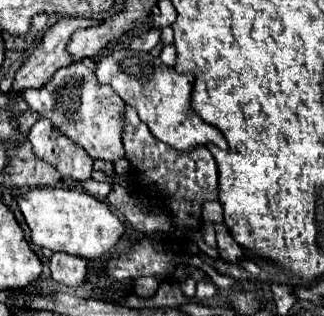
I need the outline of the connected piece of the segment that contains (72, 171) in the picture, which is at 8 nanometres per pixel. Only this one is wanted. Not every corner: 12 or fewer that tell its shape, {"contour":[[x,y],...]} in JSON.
{"contour":[[39,119],[29,141],[63,177],[89,179],[93,159],[73,147],[51,119]]}

